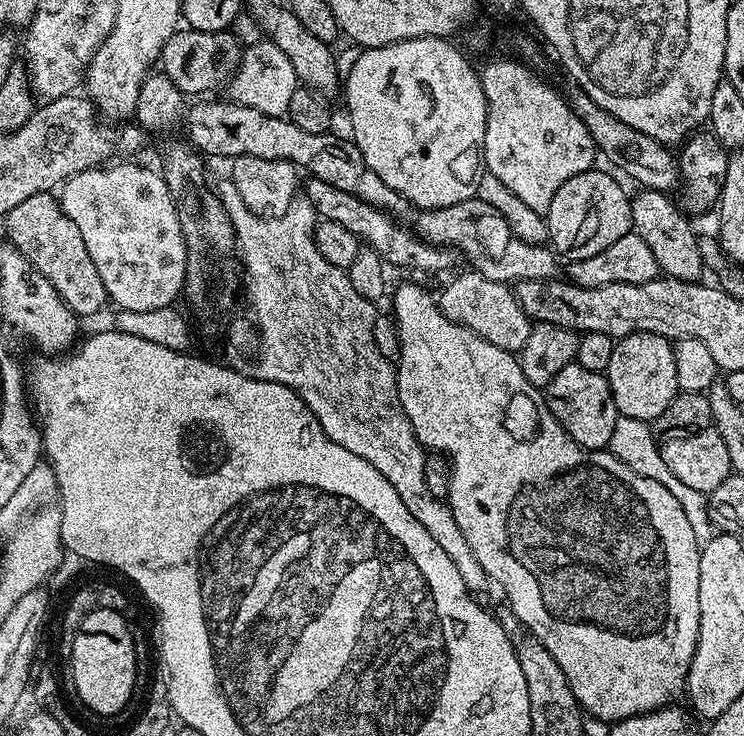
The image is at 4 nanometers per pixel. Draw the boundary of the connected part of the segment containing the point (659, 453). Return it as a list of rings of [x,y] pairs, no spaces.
[[[617,415],[614,422],[614,434],[610,434],[607,451],[611,452],[614,458],[618,458],[618,462],[630,466],[630,470],[634,470],[634,474],[642,474],[642,478],[654,478],[654,482],[658,482],[658,486],[666,486],[666,490],[670,490],[670,494],[674,494],[674,498],[678,498],[678,506],[682,506],[682,510],[686,510],[686,518],[694,530],[694,538],[701,546],[712,539],[714,520],[710,515],[709,501],[708,504],[704,501],[707,500],[705,493],[690,490],[690,486],[684,485],[678,478],[674,478],[674,474],[670,474],[670,466],[666,466],[661,445],[655,434],[652,433],[652,425],[649,421]]]

